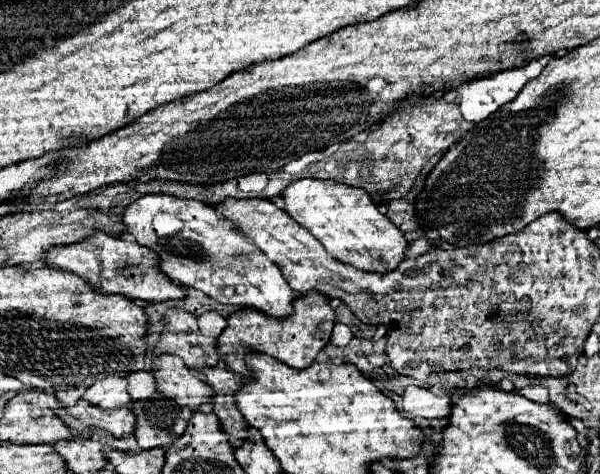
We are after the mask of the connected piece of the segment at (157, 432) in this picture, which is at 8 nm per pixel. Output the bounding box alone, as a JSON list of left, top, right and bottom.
[133,404,187,448]

